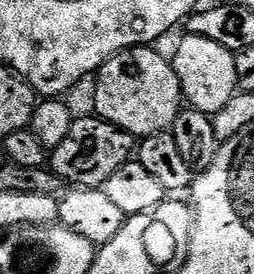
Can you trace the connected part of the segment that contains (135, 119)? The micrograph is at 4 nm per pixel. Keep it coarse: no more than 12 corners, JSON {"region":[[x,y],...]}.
{"region":[[126,49],[96,74],[94,113],[138,139],[184,105],[173,64]]}

